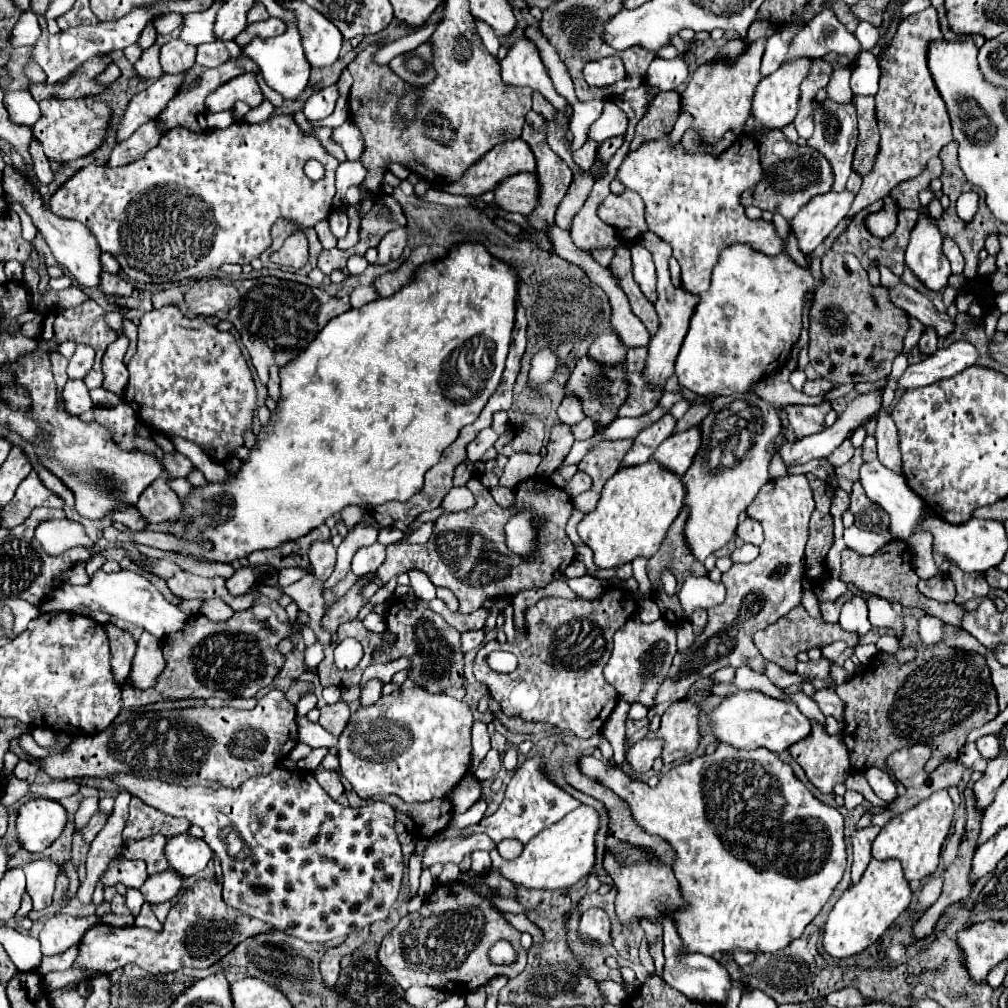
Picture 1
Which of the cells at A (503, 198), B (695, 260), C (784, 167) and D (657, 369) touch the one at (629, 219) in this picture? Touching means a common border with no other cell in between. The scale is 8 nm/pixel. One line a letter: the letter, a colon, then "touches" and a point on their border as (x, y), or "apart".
A: apart
B: touches (643, 204)
C: apart
D: touches (641, 235)

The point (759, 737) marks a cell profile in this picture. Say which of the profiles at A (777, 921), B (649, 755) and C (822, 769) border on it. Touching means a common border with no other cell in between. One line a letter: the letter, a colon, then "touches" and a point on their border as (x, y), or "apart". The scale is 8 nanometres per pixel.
A: touches (748, 749)
B: apart
C: touches (804, 738)

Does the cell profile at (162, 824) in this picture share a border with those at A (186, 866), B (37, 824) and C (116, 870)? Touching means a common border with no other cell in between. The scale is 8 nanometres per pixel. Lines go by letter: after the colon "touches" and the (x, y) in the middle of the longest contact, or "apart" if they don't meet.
A: touches (176, 834)
B: apart
C: apart

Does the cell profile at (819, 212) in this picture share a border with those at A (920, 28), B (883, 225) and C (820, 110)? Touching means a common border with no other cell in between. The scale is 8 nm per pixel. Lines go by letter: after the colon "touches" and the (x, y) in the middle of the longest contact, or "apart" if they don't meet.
A: touches (850, 206)
B: apart
C: touches (837, 191)

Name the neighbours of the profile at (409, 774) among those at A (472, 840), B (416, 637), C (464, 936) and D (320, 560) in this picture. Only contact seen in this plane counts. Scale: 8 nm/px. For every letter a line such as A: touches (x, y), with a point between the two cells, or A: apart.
A: apart
B: touches (427, 690)
C: apart
D: apart

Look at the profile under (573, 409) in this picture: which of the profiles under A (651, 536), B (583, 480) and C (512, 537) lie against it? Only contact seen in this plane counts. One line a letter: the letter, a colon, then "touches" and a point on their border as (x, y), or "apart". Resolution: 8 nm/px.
A: apart
B: apart
C: apart

